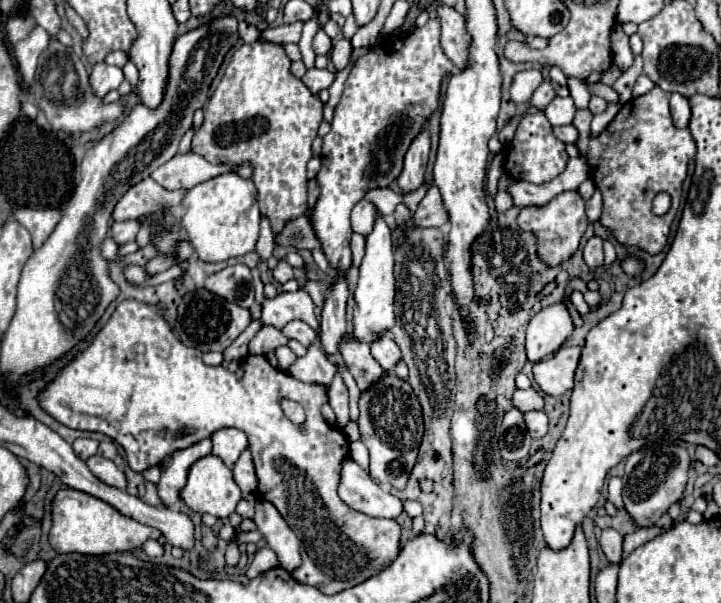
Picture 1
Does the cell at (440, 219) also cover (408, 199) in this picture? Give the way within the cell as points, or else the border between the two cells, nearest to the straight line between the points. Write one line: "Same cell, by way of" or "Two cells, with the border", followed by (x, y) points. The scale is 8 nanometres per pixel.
Two cells, with the border (411, 213), (415, 213), (415, 211), (417, 211), (419, 203), (421, 203), (427, 191), (429, 191), (430, 184)

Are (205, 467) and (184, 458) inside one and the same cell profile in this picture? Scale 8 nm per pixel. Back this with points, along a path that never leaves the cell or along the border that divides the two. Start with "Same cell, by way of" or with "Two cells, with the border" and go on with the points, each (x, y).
Two cells, with the border (181, 502), (179, 491), (187, 482), (187, 475), (191, 465), (201, 459), (201, 457), (212, 454)

